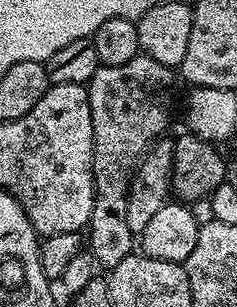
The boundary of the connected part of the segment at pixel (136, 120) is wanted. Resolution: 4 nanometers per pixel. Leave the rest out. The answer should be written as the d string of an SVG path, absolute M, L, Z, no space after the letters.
M140 55L117 67L100 65L86 84L89 115L93 115L95 202L85 230L85 245L96 266L104 265L107 271L132 256L137 241L136 234L129 231L129 219L125 219L127 188L139 162L166 134L163 132L171 121L171 73L157 59Z

